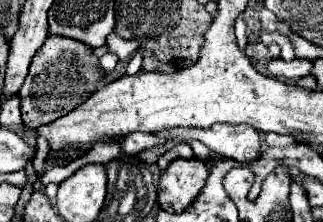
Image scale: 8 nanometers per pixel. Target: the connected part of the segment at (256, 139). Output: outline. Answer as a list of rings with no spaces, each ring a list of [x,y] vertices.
[[[216,123],[208,129],[188,129],[188,127],[174,127],[168,131],[156,131],[154,137],[164,139],[182,139],[202,141],[210,151],[222,155],[226,159],[234,159],[238,163],[252,163],[260,157],[262,151],[262,135],[250,125],[226,125]]]

